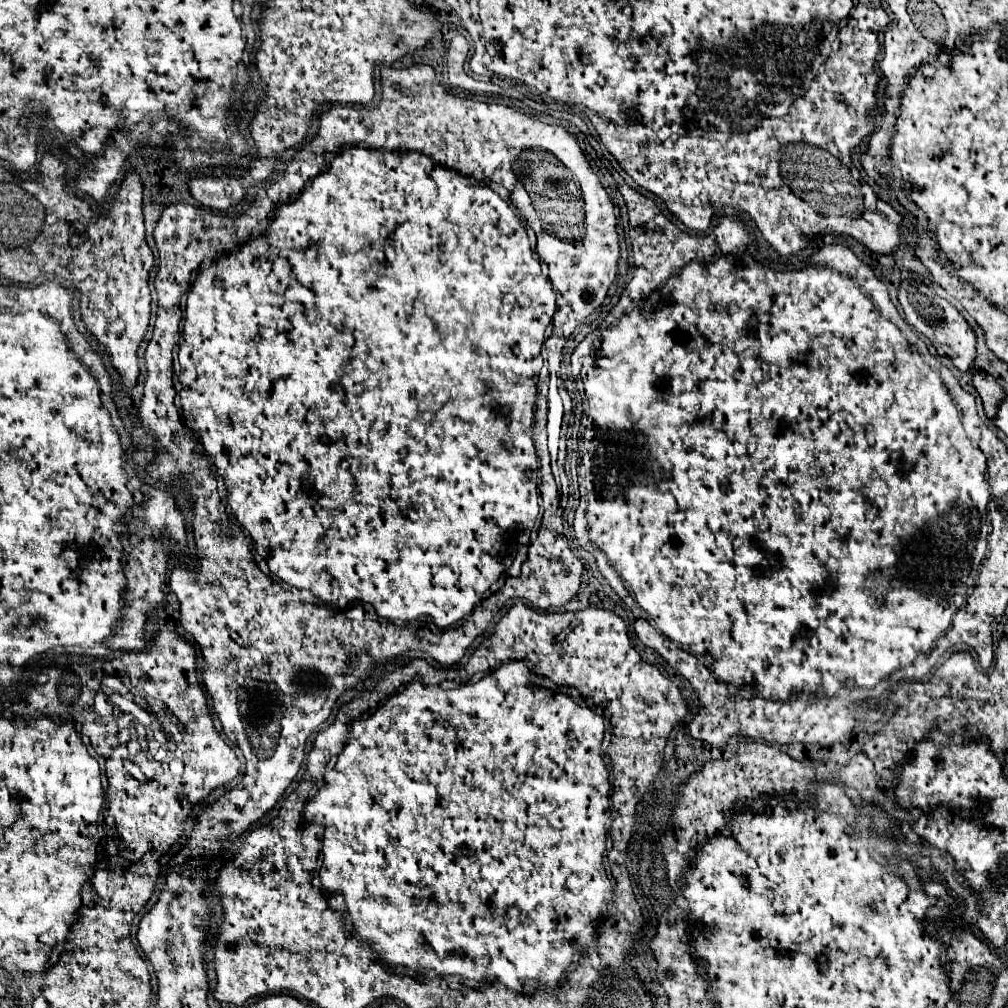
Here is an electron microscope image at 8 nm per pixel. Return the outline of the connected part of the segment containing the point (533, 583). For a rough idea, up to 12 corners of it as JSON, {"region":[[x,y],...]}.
{"region":[[546,502],[510,598],[534,608],[578,594],[582,562],[568,541],[575,511]]}

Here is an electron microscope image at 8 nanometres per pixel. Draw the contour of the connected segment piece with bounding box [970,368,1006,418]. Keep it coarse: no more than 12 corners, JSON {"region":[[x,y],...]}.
{"region":[[970,368],[972,386],[982,398],[984,412],[994,418],[998,398],[1004,390],[996,380]]}

